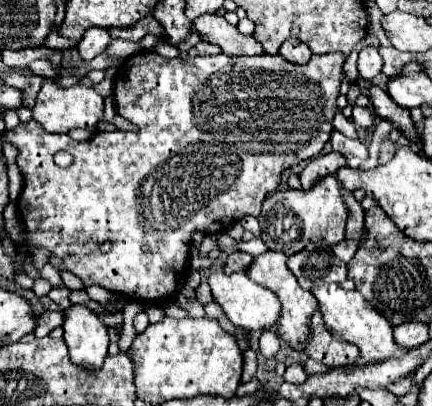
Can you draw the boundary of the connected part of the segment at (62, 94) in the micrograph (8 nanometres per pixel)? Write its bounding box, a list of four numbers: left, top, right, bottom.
[32,80,104,134]

